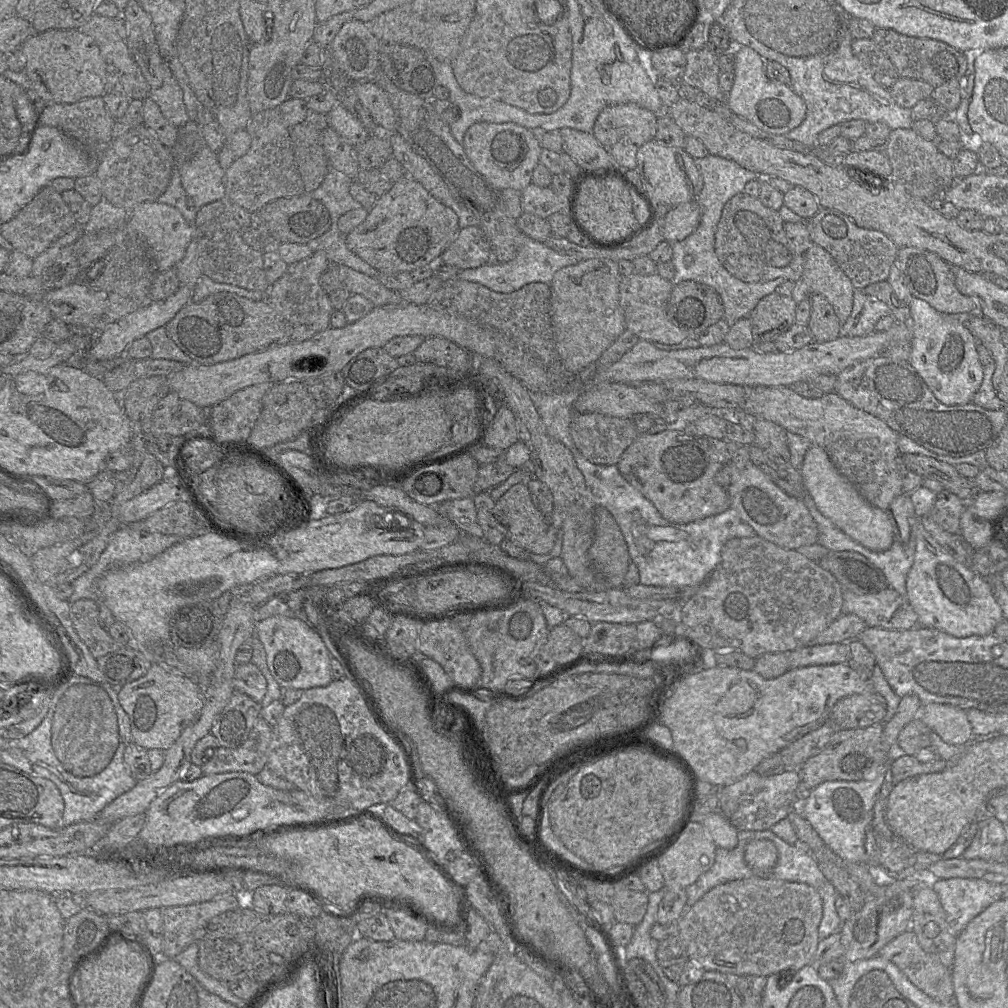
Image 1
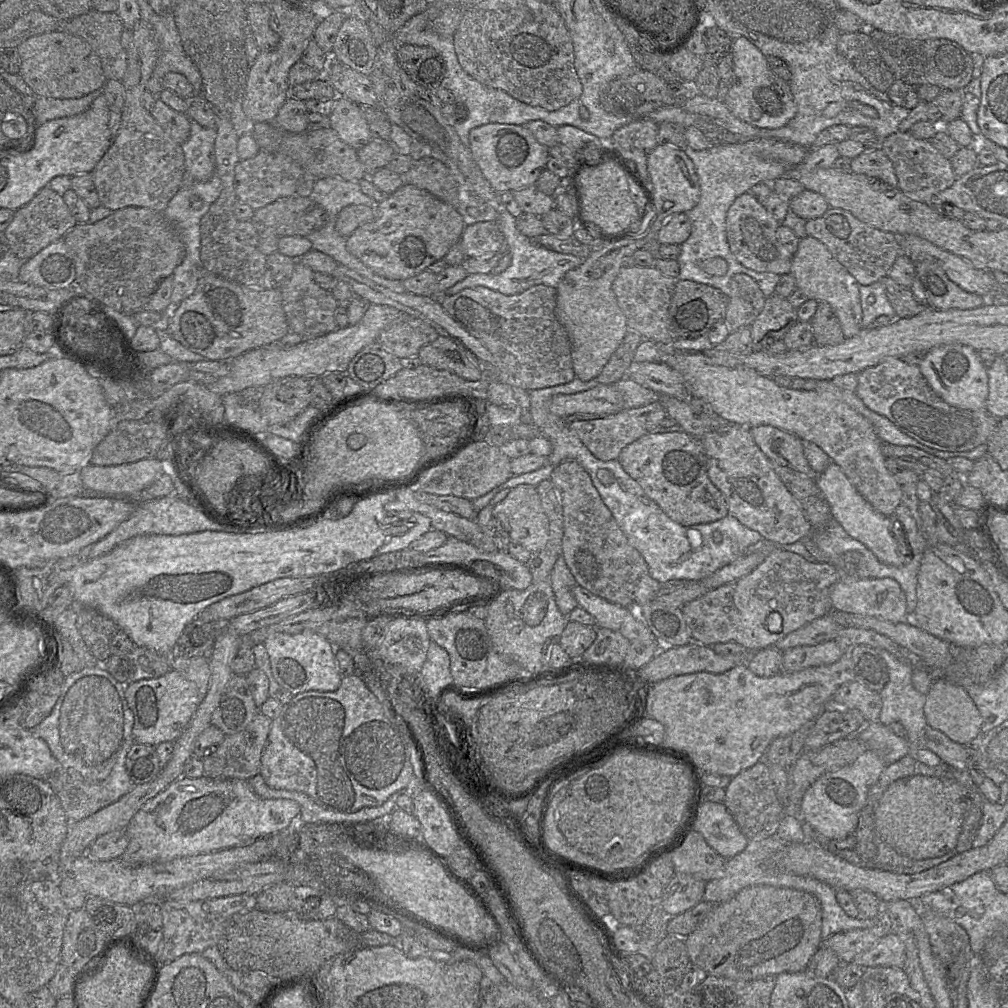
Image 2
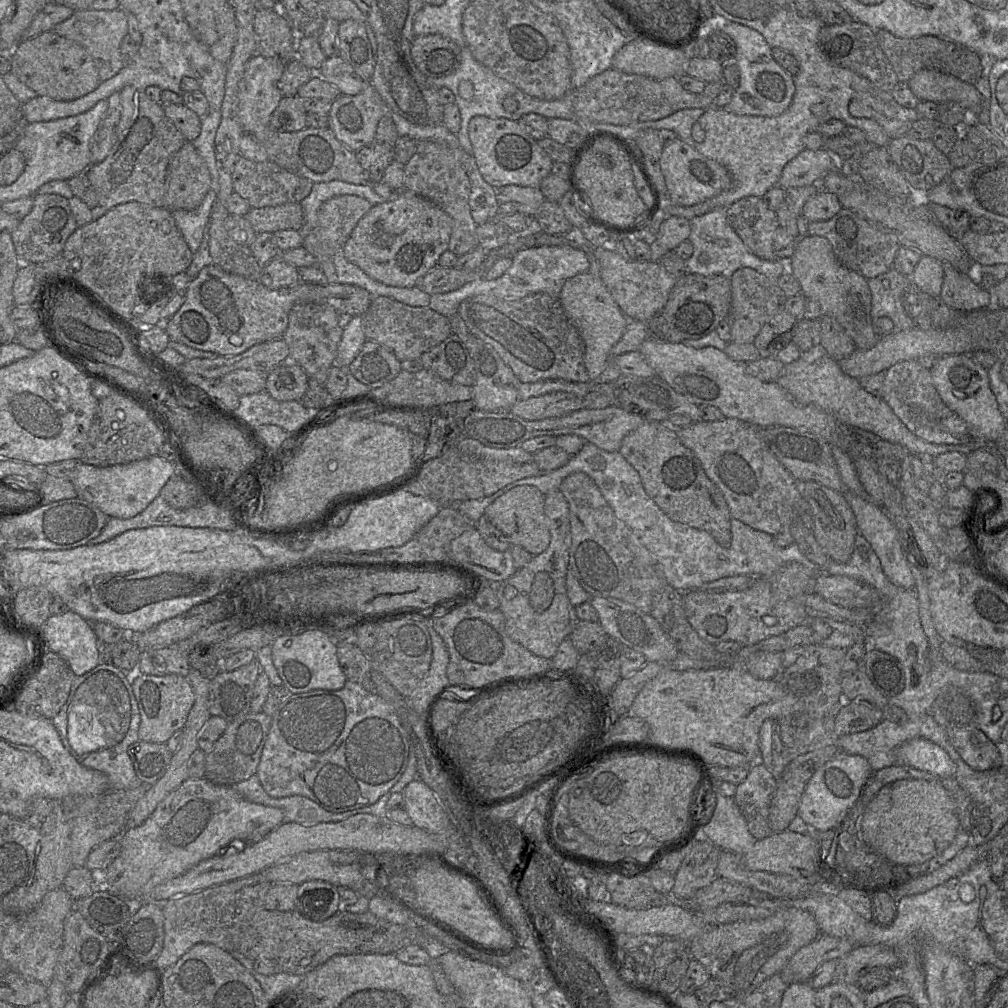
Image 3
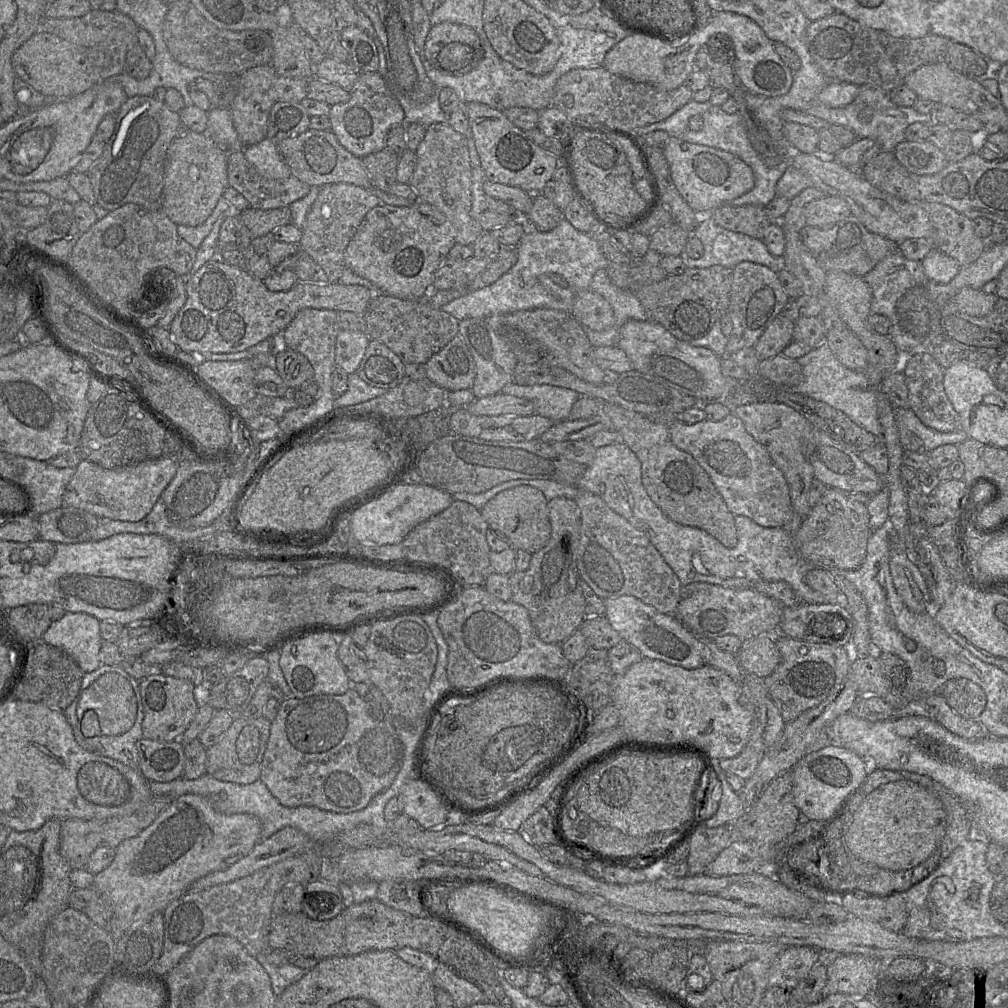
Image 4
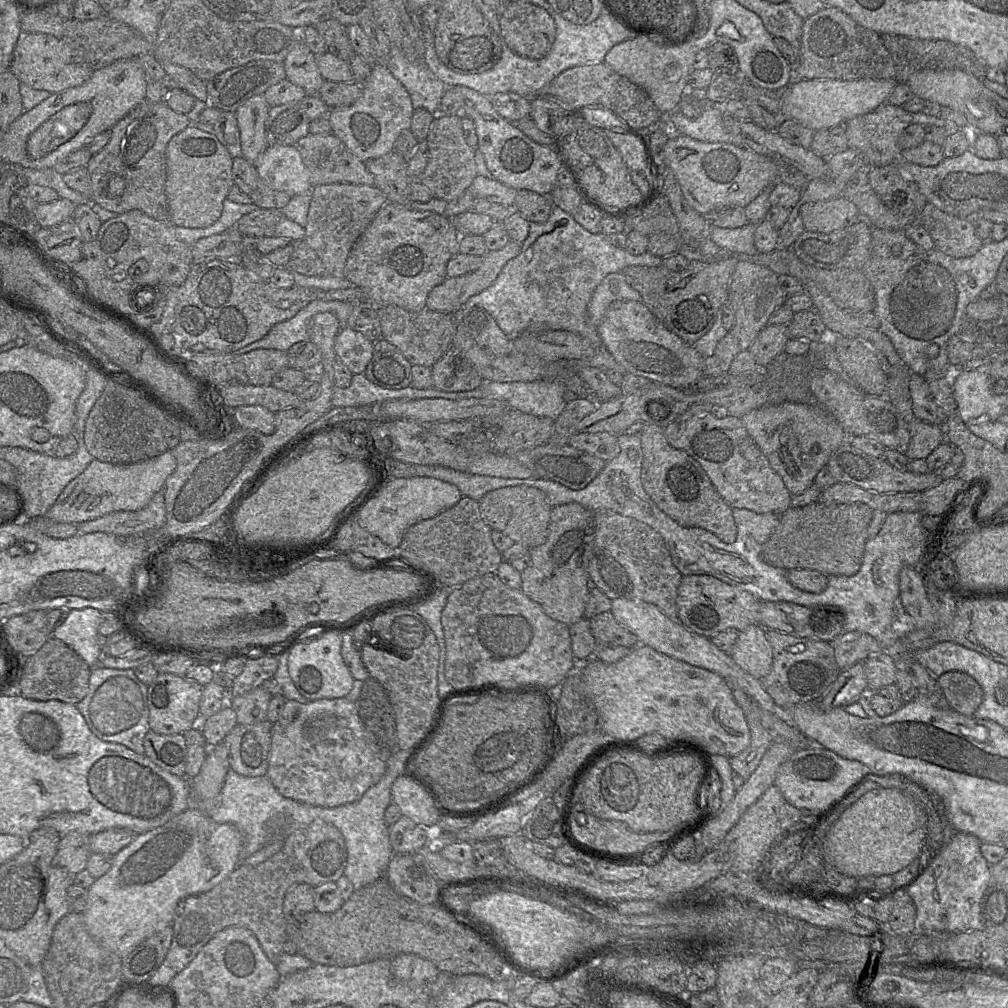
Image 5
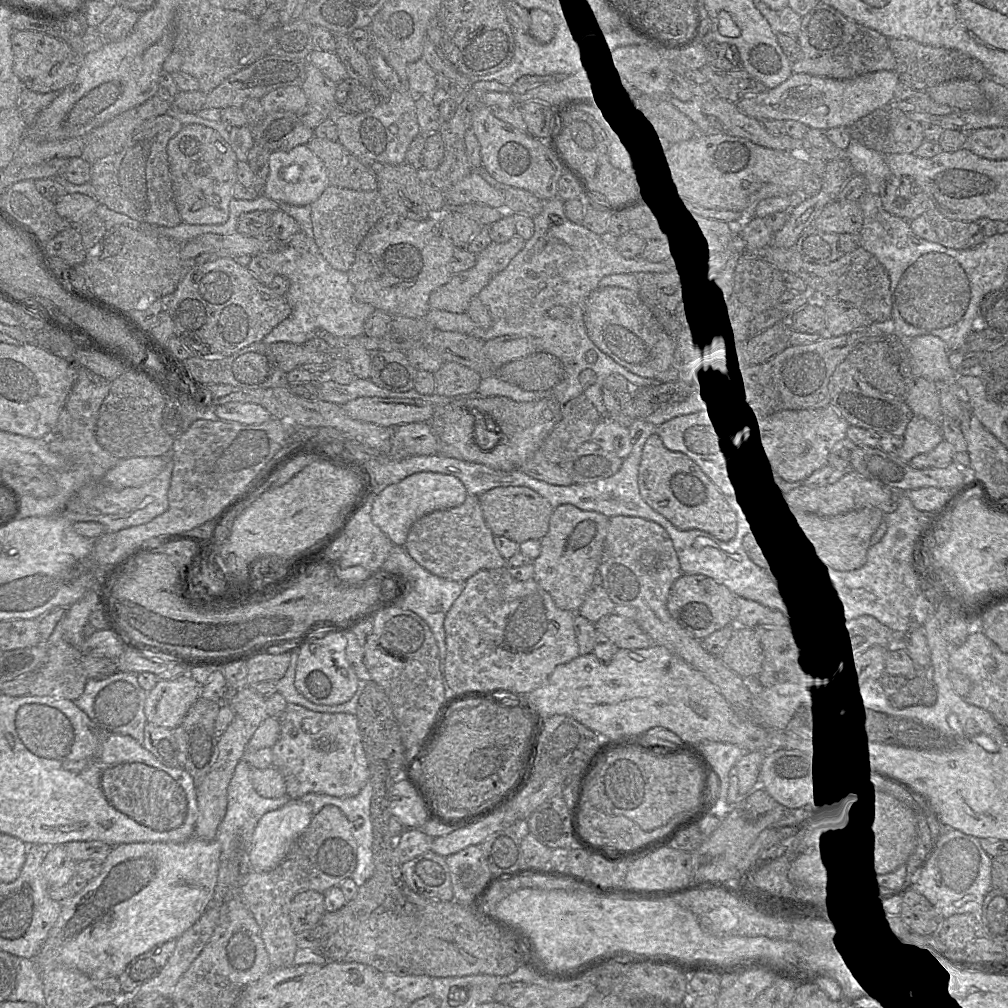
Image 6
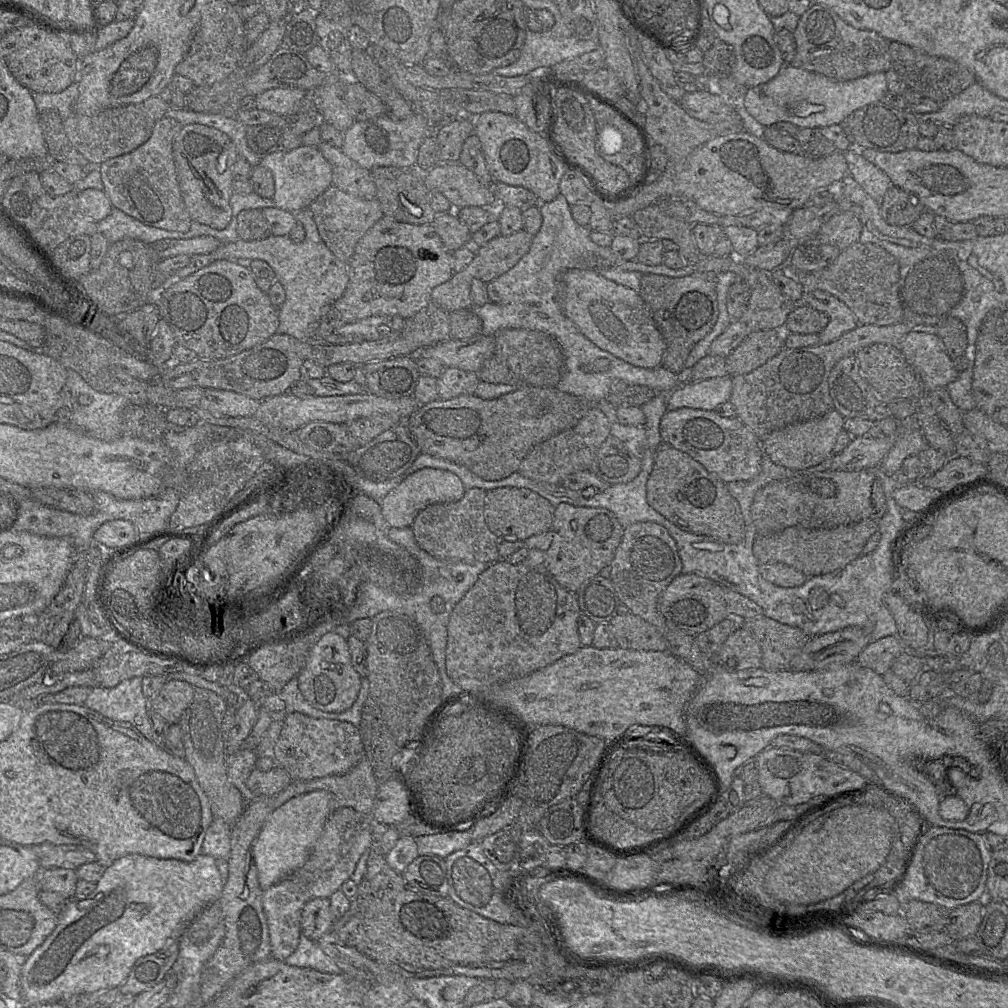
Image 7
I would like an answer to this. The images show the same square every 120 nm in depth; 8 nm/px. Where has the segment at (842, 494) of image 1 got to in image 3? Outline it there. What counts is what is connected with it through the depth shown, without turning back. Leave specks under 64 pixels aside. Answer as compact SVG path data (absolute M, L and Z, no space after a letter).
M844 492L845 498L855 516L858 533L871 545L877 555L887 579L903 589L914 589L915 579L901 547L901 535L885 510L871 503L868 498L861 498L851 492Z

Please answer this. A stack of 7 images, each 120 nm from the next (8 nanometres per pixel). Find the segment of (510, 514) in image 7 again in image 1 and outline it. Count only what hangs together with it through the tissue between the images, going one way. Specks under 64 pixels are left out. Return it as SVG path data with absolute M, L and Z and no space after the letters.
M525 483L513 485L495 504L496 521L503 525L507 537L517 546L534 554L549 553L555 543L556 529L536 507Z

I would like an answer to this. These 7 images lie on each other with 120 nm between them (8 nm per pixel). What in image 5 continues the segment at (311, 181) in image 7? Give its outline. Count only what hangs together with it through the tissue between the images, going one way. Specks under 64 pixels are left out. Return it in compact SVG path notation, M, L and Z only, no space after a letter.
M268 145L254 166L268 187L292 197L311 192L314 187L295 145Z

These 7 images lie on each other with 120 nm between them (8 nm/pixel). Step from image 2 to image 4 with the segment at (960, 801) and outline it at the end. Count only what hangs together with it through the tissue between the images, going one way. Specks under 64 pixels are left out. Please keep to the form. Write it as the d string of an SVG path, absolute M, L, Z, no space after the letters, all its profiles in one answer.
M910 781L880 785L857 807L845 833L845 845L857 858L889 871L905 871L924 862L940 845L946 812L937 796Z

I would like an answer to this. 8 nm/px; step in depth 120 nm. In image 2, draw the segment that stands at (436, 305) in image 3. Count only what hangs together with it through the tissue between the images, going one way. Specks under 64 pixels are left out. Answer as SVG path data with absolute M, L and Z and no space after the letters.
M501 205L501 212L497 217L497 224L502 232L506 251L511 254L510 265L501 273L473 273L468 274L464 279L456 282L446 291L446 295L455 294L465 288L483 286L504 295L519 294L534 285L547 285L556 288L564 274L579 266L585 258L580 258L572 254L563 254L546 249L534 243L530 238L522 234L517 228L517 218L511 215Z

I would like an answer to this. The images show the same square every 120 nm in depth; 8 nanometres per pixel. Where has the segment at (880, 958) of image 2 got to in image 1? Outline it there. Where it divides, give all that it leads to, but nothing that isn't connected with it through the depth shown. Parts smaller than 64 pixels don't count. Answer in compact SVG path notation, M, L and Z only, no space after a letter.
M911 929L886 944L877 955L895 964L918 989L935 1001L954 1002L951 969L945 967L936 955L924 951Z

